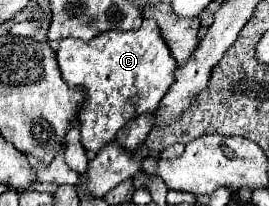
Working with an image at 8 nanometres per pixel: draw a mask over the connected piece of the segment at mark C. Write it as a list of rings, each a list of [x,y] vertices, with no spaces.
[[[145,19],[141,29],[137,31],[105,31],[91,39],[89,43],[81,39],[63,39],[57,49],[57,63],[63,73],[65,83],[79,83],[85,91],[83,107],[77,115],[81,123],[81,145],[89,151],[99,151],[105,143],[111,143],[117,135],[117,131],[133,117],[153,111],[159,107],[159,101],[175,81],[173,73],[177,69],[177,63],[173,61],[169,47],[165,45],[165,39],[161,37],[161,31],[157,29],[153,19]]]

